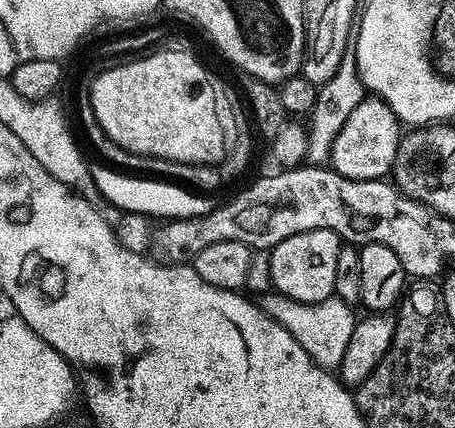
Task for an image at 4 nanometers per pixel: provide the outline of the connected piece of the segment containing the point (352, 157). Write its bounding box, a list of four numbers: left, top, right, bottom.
[331,98,403,180]

